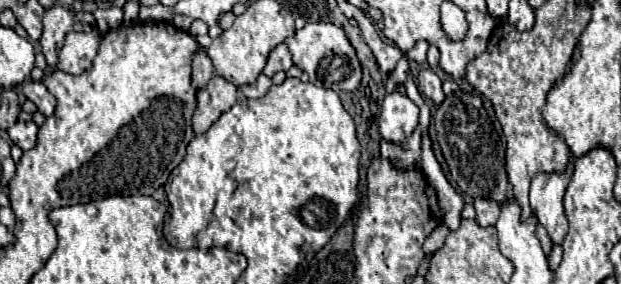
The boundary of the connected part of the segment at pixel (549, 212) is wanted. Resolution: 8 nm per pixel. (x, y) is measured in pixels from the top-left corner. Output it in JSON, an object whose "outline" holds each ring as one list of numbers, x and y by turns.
{"outline":[[569,154,569,164,563,172,539,172,531,182,531,208,555,244,563,242,569,228,563,210,563,196,573,176,573,166,575,156]]}

